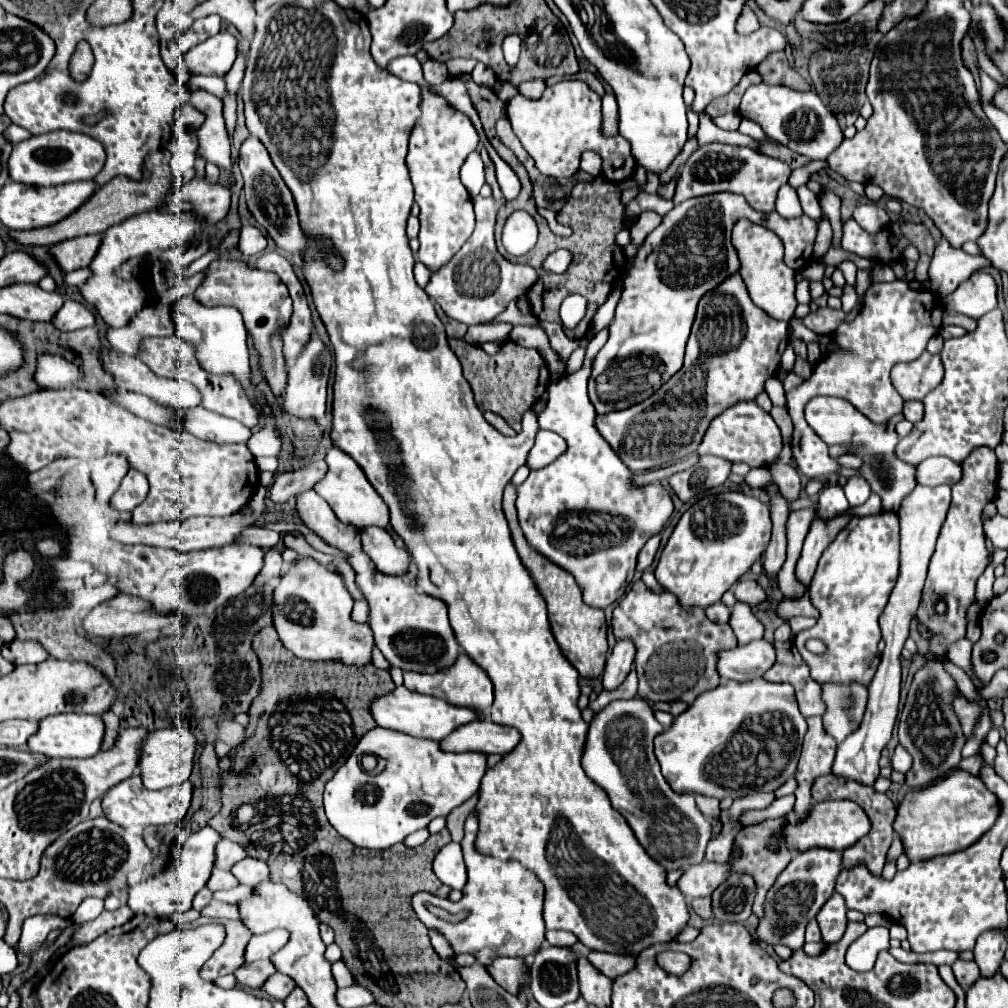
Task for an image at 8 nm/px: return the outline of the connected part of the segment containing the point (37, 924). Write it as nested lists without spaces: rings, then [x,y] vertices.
[[[29,916],[23,920],[23,932],[19,940],[19,950],[23,954],[31,954],[39,948],[39,944],[47,938],[47,934],[55,928],[67,928],[69,920],[61,916]]]

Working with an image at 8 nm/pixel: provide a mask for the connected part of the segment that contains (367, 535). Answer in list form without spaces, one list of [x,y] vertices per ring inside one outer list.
[[[363,528],[361,530],[363,550],[371,556],[379,572],[391,576],[403,576],[409,568],[409,558],[403,548],[399,548],[393,536],[385,528]]]

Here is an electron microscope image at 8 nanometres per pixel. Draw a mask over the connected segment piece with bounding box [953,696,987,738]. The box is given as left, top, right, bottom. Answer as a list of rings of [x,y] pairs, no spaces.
[[[957,696],[957,698],[955,698],[955,704],[953,704],[953,706],[955,706],[955,712],[957,712],[959,720],[961,720],[961,726],[963,726],[963,732],[965,732],[967,738],[971,736],[971,732],[973,732],[977,720],[979,720],[981,708],[983,708],[985,704],[987,704],[985,700],[983,700],[983,702],[969,702],[965,696]]]

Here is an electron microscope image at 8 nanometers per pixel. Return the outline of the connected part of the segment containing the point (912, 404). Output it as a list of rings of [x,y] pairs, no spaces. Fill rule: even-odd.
[[[907,400],[903,404],[903,414],[909,422],[919,422],[923,418],[923,402],[921,400]]]

